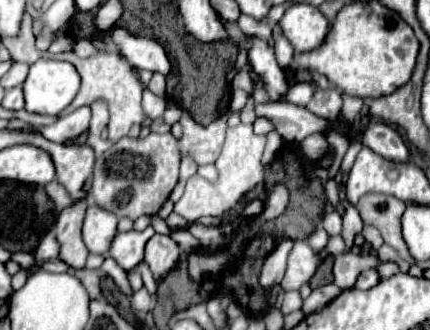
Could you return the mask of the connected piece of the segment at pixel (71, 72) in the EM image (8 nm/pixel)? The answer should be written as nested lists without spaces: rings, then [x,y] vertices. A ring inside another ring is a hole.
[[[38,59],[30,65],[24,81],[26,111],[40,115],[58,115],[76,97],[80,75],[68,61]]]

